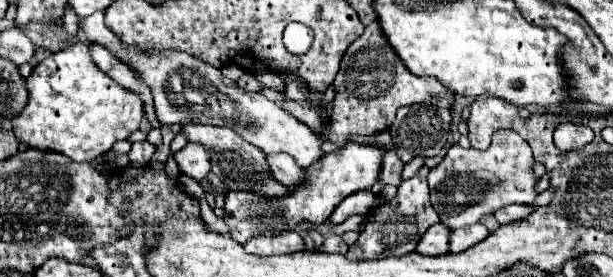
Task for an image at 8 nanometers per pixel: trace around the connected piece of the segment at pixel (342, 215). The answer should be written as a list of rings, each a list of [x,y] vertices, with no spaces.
[[[358,191],[350,197],[346,197],[330,215],[330,223],[338,225],[342,221],[346,221],[350,215],[358,215],[358,213],[370,213],[372,209],[376,209],[380,205],[380,197],[372,195],[372,191]]]

